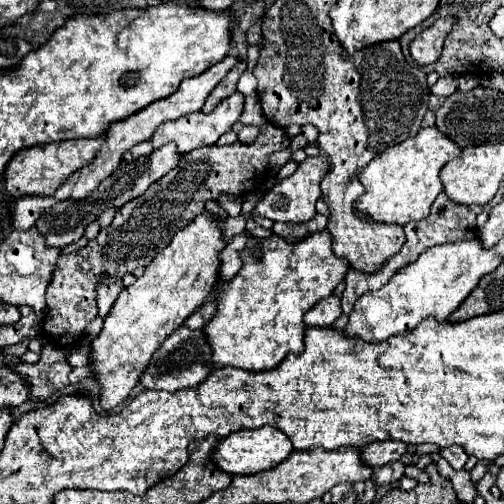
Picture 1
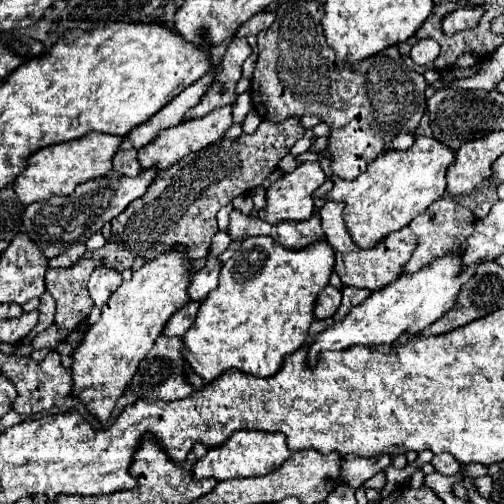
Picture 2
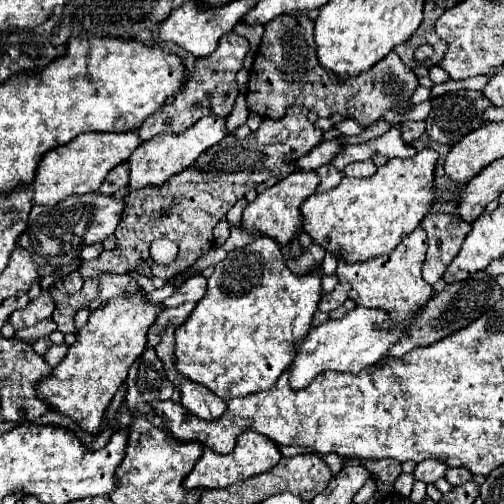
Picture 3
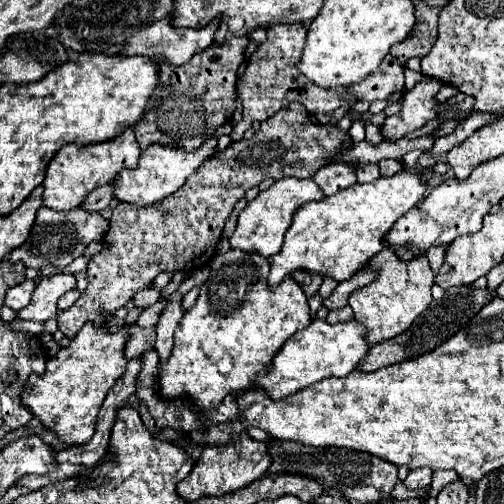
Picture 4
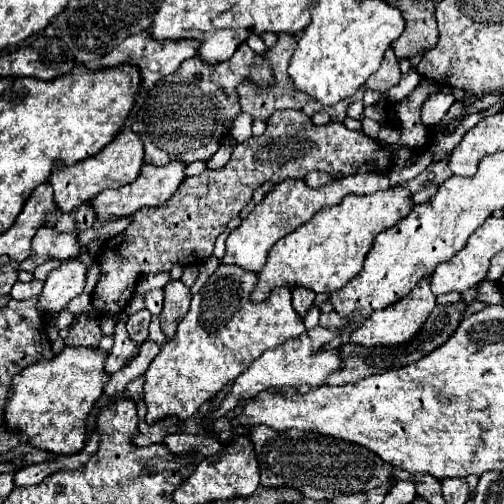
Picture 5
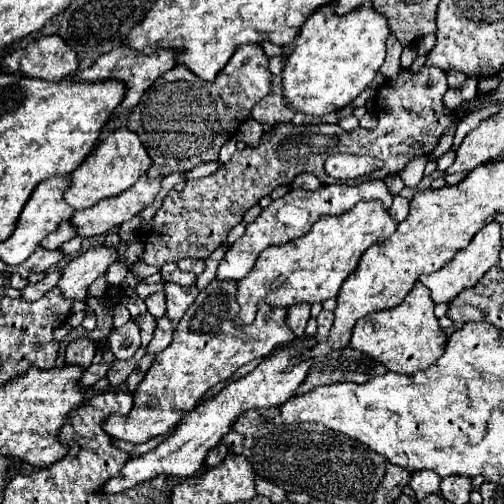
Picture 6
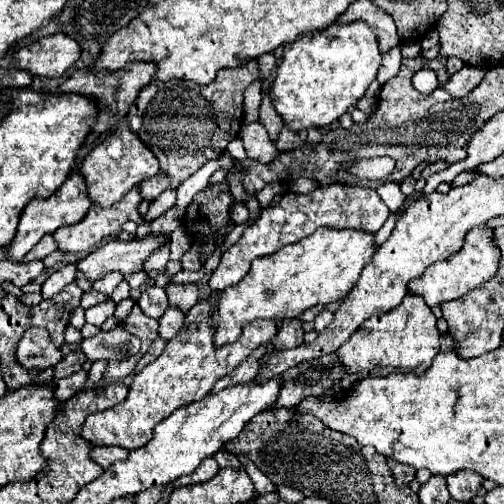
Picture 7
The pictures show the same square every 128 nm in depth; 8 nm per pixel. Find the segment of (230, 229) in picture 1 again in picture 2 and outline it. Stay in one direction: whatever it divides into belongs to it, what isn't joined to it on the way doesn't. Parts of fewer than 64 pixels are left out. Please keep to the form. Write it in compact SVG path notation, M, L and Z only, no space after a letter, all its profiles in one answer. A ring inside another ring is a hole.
M218 232L214 238L212 238L212 248L210 248L210 254L214 256L220 256L228 246L230 246L230 236L224 234L224 232Z

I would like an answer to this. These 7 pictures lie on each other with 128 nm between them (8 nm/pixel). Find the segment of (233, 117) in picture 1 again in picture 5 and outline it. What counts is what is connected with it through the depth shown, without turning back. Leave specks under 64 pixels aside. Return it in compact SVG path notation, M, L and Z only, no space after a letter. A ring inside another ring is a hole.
M172 162L168 166L150 166L150 164L144 164L136 182L132 182L132 184L128 184L124 188L114 188L114 190L108 190L108 192L100 192L100 196L94 196L88 204L94 208L96 220L100 220L100 222L106 222L106 220L112 220L112 218L130 216L130 214L138 212L140 208L160 206L180 186L182 176L184 176L184 168L186 168L186 164L182 164L182 162Z

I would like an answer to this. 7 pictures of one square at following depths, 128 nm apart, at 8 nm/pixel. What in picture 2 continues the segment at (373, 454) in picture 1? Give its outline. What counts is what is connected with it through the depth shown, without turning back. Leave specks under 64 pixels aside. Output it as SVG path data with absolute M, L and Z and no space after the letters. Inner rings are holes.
M380 454L374 458L360 458L360 456L344 456L342 470L340 470L340 484L350 488L362 488L362 484L372 478L376 472L382 472L386 466L390 466L392 456Z

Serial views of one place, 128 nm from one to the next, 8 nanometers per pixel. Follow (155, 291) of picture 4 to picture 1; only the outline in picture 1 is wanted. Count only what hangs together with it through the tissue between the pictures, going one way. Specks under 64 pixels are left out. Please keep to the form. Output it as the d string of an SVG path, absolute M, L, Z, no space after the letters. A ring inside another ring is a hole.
M108 274L102 276L100 286L96 286L96 292L98 292L98 296L96 296L96 300L98 300L98 314L100 314L102 318L106 318L108 310L110 310L112 304L116 302L118 294L122 292L122 288L124 288L122 280L110 278Z

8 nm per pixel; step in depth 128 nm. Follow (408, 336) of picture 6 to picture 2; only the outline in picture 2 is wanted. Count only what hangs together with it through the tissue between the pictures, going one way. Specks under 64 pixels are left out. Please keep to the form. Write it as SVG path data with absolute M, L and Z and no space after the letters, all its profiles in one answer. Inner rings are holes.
M326 202L320 208L320 218L322 218L322 228L324 228L324 234L326 234L326 242L336 252L334 270L338 272L344 286L366 288L370 292L382 290L384 286L392 284L396 278L400 278L404 274L404 264L410 260L410 256L412 256L412 252L416 250L416 244L418 244L416 234L410 228L404 228L404 230L398 230L398 232L390 234L388 238L384 238L384 242L380 242L376 248L360 250L356 244L352 244L352 238L346 232L340 204L328 204Z

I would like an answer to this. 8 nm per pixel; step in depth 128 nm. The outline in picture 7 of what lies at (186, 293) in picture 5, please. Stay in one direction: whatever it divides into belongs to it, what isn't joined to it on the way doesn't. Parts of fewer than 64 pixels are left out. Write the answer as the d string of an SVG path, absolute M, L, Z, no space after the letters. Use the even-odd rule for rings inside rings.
M168 284L166 294L170 300L170 306L178 306L184 314L198 302L198 288L196 284Z

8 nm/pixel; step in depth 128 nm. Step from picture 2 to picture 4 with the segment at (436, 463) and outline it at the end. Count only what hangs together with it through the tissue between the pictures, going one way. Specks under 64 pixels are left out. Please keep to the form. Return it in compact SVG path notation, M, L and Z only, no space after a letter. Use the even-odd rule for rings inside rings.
M420 468L420 470L412 470L406 480L404 480L404 486L408 490L420 490L420 488L426 488L428 484L432 482L432 472L426 470L426 468Z

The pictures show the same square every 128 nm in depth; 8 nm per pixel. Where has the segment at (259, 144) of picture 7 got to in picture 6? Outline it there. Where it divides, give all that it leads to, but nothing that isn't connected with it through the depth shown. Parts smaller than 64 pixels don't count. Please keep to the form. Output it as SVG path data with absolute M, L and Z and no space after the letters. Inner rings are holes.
M248 118L246 122L240 124L240 130L236 132L236 140L238 142L244 142L246 146L252 146L252 144L260 144L260 136L264 134L264 128L260 122Z

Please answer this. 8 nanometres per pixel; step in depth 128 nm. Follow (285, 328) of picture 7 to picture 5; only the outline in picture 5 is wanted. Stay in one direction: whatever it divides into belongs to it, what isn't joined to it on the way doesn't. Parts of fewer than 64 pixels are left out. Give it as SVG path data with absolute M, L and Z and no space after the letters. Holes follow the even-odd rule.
M292 288L292 304L294 304L294 310L298 312L298 316L304 320L306 312L310 310L312 302L314 302L314 296L312 290L304 290L304 288Z

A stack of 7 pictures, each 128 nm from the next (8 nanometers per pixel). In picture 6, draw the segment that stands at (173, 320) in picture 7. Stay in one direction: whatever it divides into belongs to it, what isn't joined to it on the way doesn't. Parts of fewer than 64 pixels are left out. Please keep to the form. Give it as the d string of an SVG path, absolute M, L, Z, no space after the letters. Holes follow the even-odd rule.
M162 316L158 320L156 330L154 330L154 338L152 338L150 346L148 346L148 352L154 352L154 354L162 352L172 342L174 330L176 330L176 324L172 324L172 320L168 320L168 316Z

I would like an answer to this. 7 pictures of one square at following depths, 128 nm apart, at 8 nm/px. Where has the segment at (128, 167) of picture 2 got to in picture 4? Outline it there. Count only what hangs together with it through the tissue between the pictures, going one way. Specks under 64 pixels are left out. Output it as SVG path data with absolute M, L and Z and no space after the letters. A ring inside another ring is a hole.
M106 184L106 186L100 186L96 190L92 190L88 194L88 198L84 200L82 208L86 212L102 212L104 208L108 208L108 204L112 202L112 184Z

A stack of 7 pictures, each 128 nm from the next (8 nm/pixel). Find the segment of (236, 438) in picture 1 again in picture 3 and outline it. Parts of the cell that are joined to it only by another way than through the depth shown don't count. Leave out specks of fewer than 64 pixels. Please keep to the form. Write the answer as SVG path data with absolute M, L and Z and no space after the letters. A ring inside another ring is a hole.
M248 430L248 432L238 436L238 442L236 442L236 446L230 454L218 454L210 448L204 448L202 458L196 462L194 470L184 478L184 488L188 488L188 490L194 490L194 488L206 488L206 490L226 488L234 482L240 482L240 480L246 480L250 476L268 472L270 468L274 468L278 464L280 458L282 458L282 454L278 452L276 444L272 440L268 440L268 436L260 436L252 430Z

